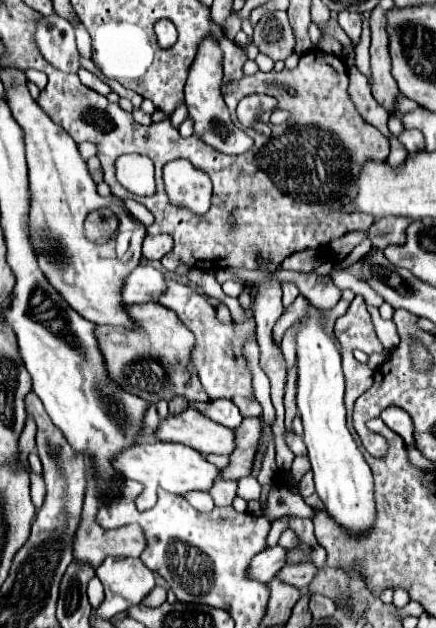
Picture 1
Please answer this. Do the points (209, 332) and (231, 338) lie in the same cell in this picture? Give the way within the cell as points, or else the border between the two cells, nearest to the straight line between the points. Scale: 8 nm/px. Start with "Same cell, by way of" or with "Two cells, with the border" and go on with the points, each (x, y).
Same cell, by way of (221, 331)

